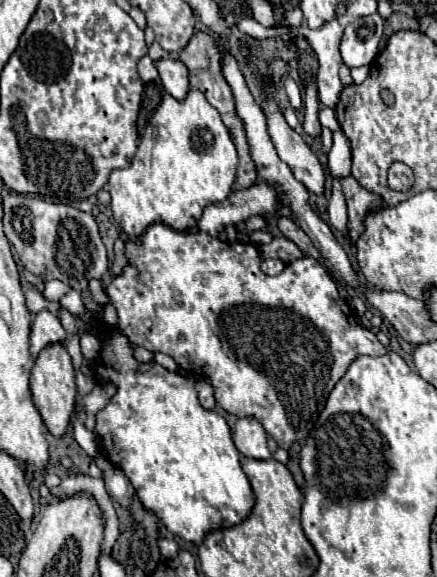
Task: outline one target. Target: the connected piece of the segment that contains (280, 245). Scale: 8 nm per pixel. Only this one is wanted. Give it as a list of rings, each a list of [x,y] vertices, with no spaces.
[[[282,235],[274,237],[272,243],[258,247],[258,251],[260,251],[262,259],[270,257],[270,259],[280,259],[284,263],[290,263],[290,261],[296,261],[298,257],[304,257],[304,253],[290,239],[282,237]]]

